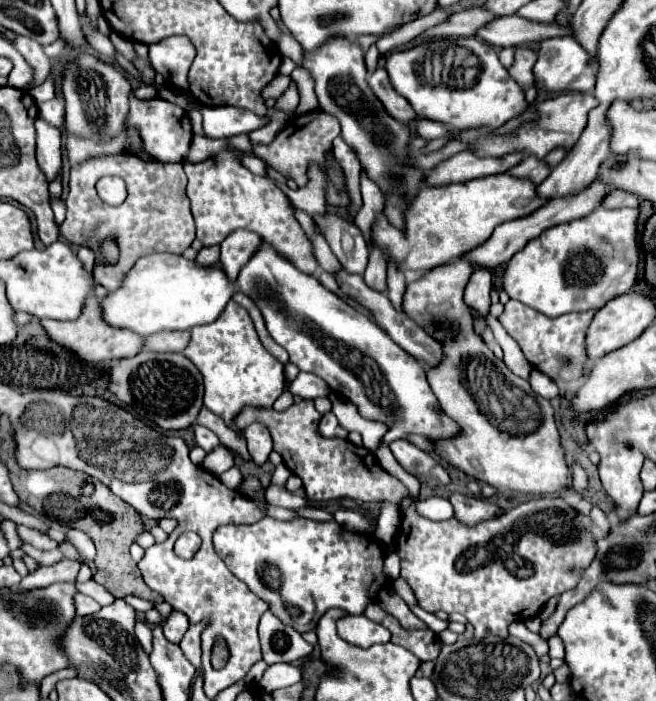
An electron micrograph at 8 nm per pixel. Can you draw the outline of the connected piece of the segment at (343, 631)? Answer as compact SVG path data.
M349 615L345 619L339 619L337 631L339 637L345 639L349 645L361 649L369 649L375 643L387 643L391 639L391 633L385 627L369 621L365 615Z

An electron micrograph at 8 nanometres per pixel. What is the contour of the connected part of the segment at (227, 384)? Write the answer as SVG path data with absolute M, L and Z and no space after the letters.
M229 301L229 305L225 307L225 311L219 315L217 321L205 327L193 327L191 341L185 347L183 355L191 359L193 365L203 375L205 407L213 411L215 415L219 415L225 421L225 425L233 429L237 435L243 435L243 433L235 427L233 419L245 407L269 409L283 391L291 391L293 396L302 395L303 399L315 399L331 393L325 381L313 373L306 372L303 389L302 372L291 383L287 383L283 373L285 365L265 351L265 347L257 339L257 331L249 313L243 307L239 307L235 301Z

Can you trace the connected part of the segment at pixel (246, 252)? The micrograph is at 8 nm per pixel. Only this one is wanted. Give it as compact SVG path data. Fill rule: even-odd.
M237 229L221 243L221 263L231 281L237 279L241 267L251 259L251 255L257 253L263 243L263 237L249 229Z

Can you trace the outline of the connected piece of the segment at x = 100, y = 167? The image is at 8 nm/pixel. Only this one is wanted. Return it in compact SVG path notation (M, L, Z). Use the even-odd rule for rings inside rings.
M121 153L111 157L89 159L87 163L71 167L69 197L67 197L67 219L61 225L61 235L75 243L97 249L99 243L113 235L119 245L119 261L115 265L97 267L95 279L99 285L115 291L121 287L125 275L133 263L147 253L183 253L191 247L195 239L195 221L189 209L189 199L185 195L187 177L183 173L183 163L159 163L143 161L135 155ZM103 175L117 175L127 183L127 199L113 207L107 205L95 191L95 183Z

